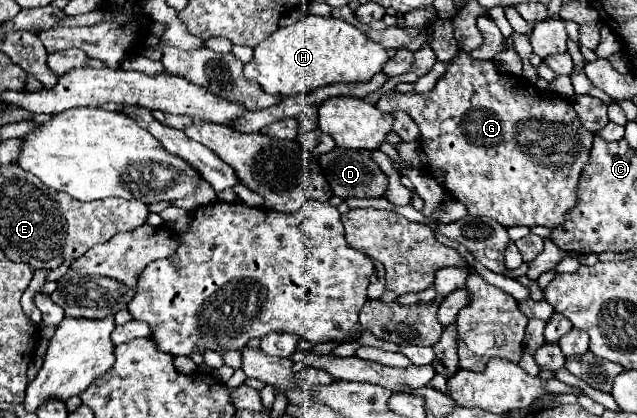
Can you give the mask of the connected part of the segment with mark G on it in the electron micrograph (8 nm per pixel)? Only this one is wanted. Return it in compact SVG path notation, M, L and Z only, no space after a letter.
M464 50L448 64L446 74L430 92L386 92L378 104L382 112L406 112L420 128L422 152L428 158L424 174L438 180L454 200L468 208L470 216L488 216L504 228L546 226L556 228L566 212L576 206L576 186L590 158L594 132L586 130L570 100L550 90L536 88L522 76L504 74L492 60L474 60Z

